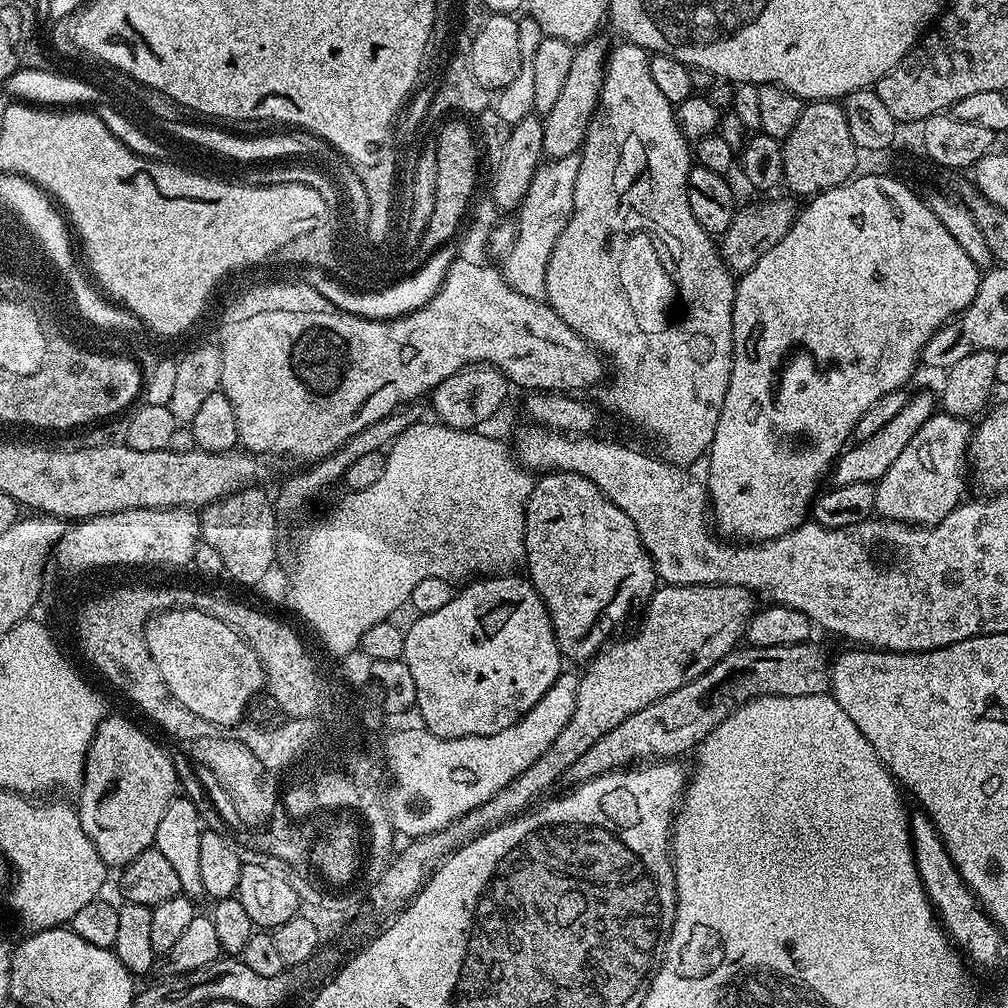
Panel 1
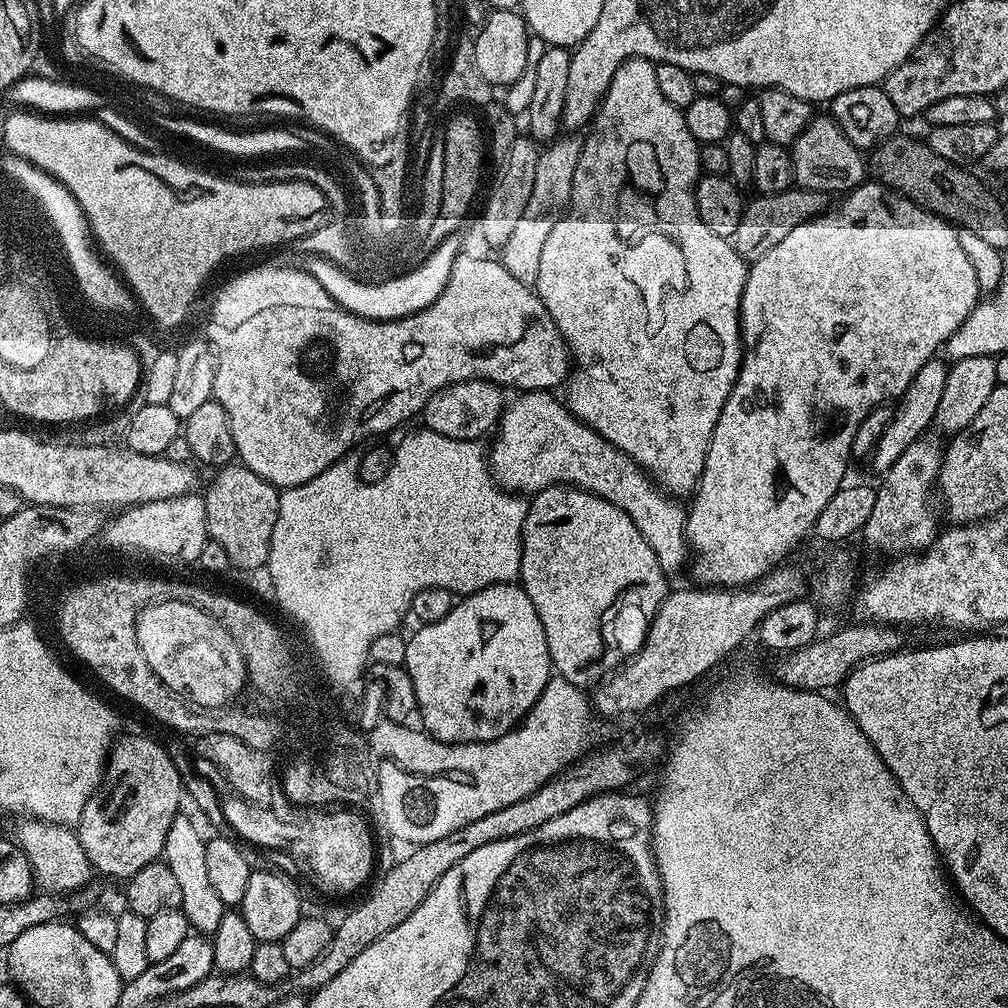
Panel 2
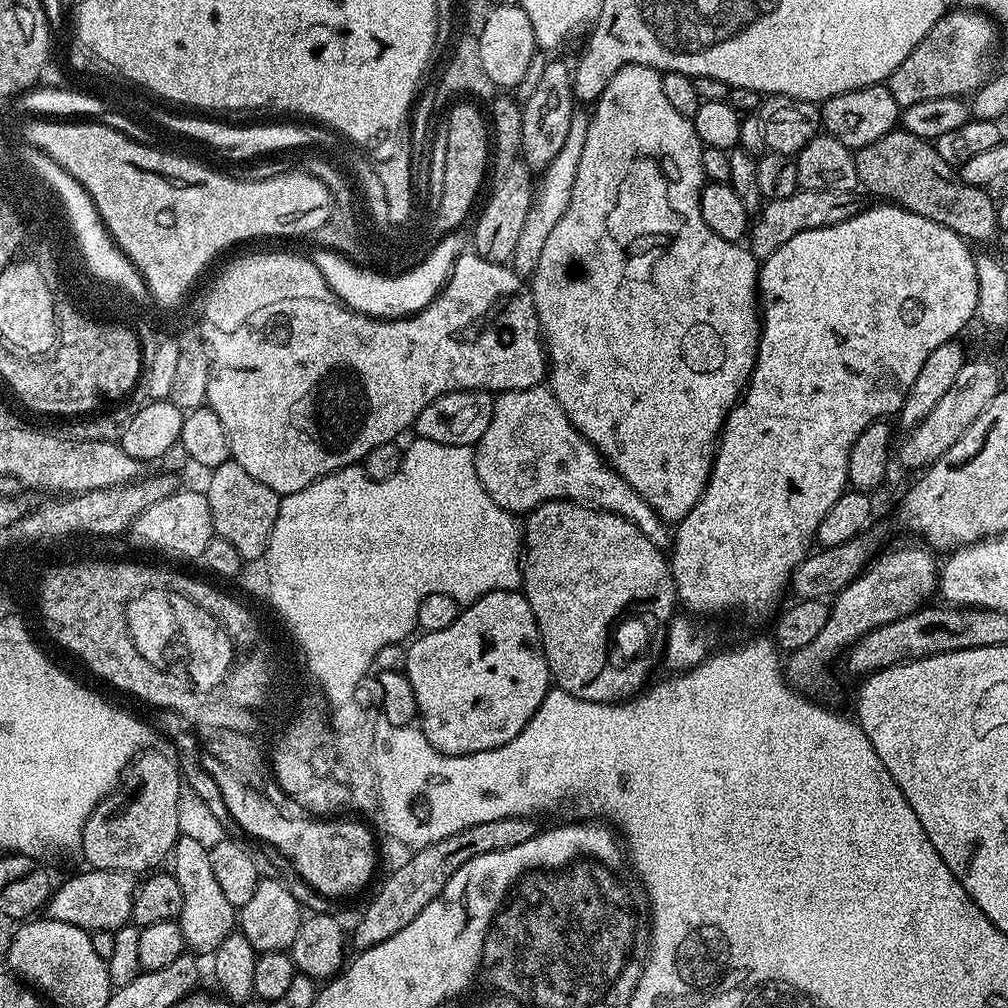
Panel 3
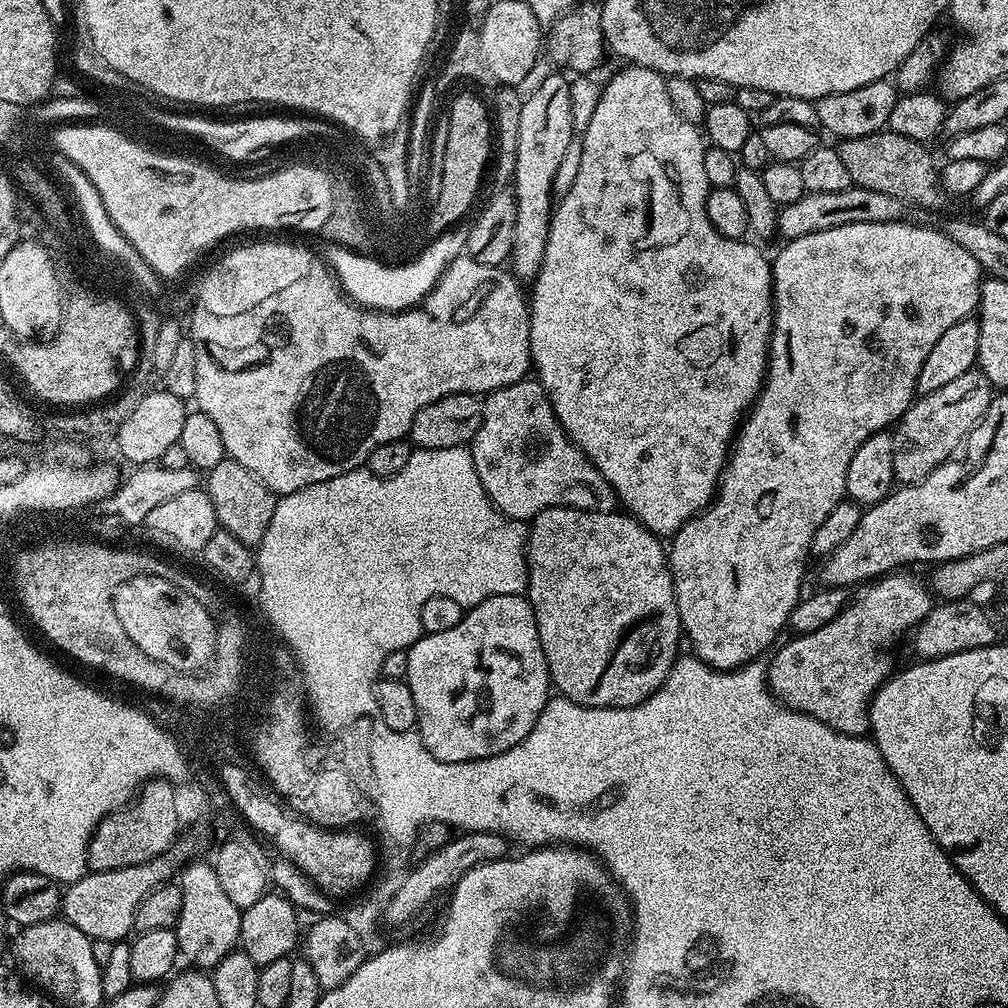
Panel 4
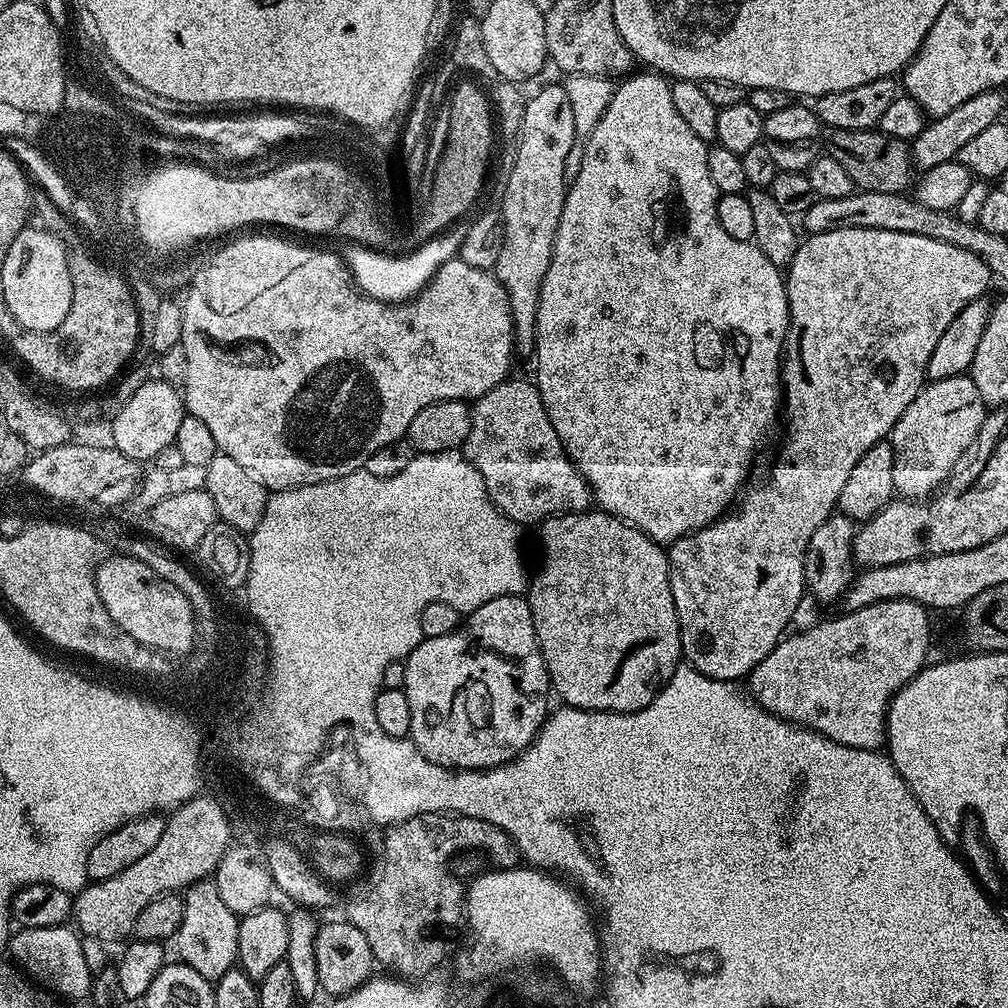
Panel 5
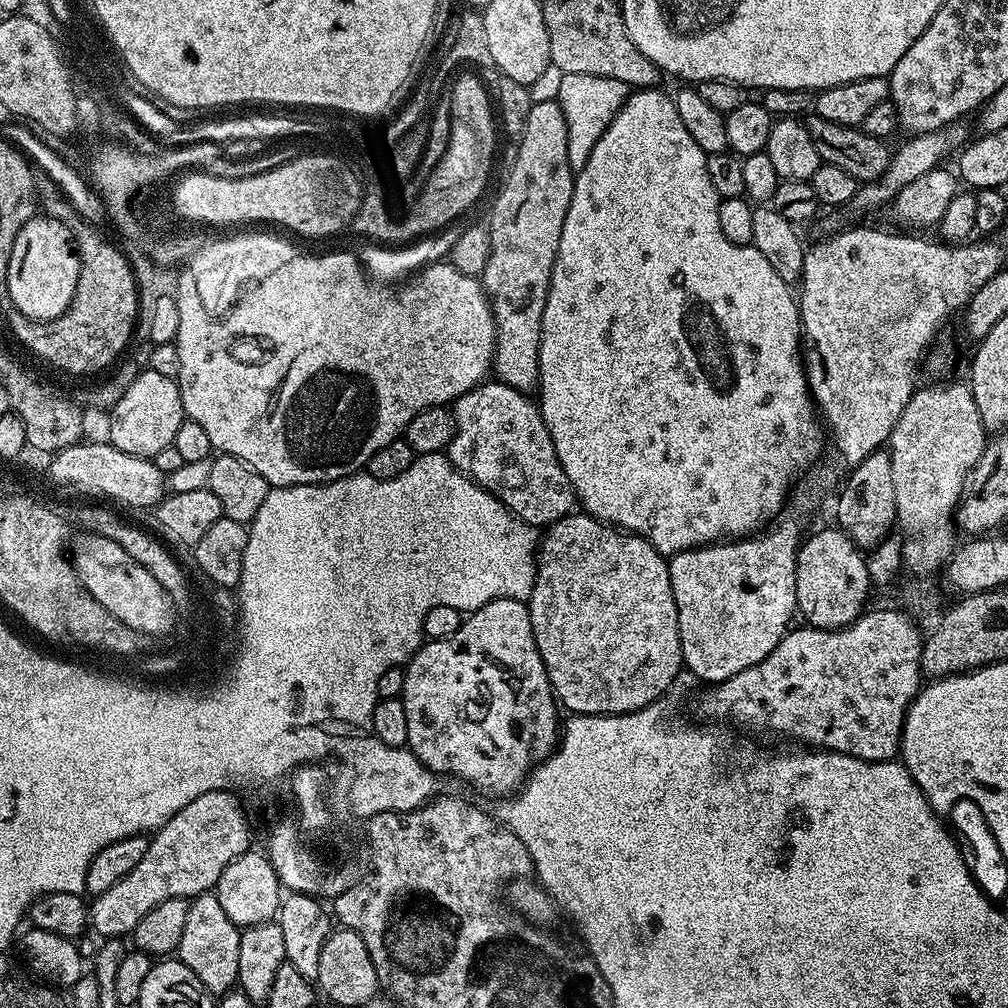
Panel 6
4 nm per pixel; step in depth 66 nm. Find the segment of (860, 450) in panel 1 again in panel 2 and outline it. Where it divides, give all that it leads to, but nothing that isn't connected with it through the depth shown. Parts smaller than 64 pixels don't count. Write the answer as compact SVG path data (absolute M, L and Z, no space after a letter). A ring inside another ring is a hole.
M940 358L928 360L926 366L922 366L922 370L918 370L918 374L914 374L914 382L910 382L910 386L906 386L906 390L901 394L890 422L886 426L886 430L882 430L882 438L878 438L876 449L870 457L872 468L877 474L888 472L890 466L894 466L894 462L898 462L898 458L902 458L902 454L906 454L908 447L915 440L921 439L927 433L924 431L928 427L931 429L935 425L938 402L942 402L942 390L946 390L948 381L949 365L943 359L941 360Z

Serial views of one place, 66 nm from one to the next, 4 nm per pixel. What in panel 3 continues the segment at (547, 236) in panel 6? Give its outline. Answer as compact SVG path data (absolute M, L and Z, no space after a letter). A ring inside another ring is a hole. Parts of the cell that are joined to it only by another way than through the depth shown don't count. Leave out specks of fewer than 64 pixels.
M549 59L542 70L542 78L534 94L523 101L522 107L522 142L520 156L525 164L533 170L543 170L547 164L554 162L554 154L562 150L566 134L570 130L570 118L574 111L572 94L573 73L560 60ZM573 104L573 105L572 105Z

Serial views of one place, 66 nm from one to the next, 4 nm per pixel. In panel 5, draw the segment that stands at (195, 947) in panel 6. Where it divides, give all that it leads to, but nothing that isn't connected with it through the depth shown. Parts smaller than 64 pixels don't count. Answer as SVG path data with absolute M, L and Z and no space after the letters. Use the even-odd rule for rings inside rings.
M215 879L199 880L198 883L183 889L182 895L184 897L182 926L178 926L174 937L176 952L180 955L177 957L186 966L198 970L198 974L202 974L202 978L214 982L218 978L222 978L222 974L226 974L232 968L237 967L236 955L238 954L238 926L240 925L240 920L236 913L230 910L230 906L226 906L226 902L222 902L222 898L218 898L218 886Z

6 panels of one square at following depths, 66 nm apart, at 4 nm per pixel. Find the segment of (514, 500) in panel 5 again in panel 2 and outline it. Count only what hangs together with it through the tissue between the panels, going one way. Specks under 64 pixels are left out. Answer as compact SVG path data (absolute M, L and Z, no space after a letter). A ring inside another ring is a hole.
M524 390L519 393L520 396L516 401L509 403L504 409L504 415L500 417L500 423L496 425L494 429L494 437L496 441L493 442L492 448L490 444L490 451L487 453L488 462L492 469L492 477L496 479L496 483L501 488L513 493L513 494L535 494L546 490L550 486L555 484L571 484L587 492L592 492L598 498L603 500L609 500L614 506L618 506L618 510L622 510L630 518L630 522L634 522L634 526L638 526L638 530L642 530L642 538L646 538L646 542L650 542L650 546L654 550L654 554L658 558L658 566L662 566L662 570L666 574L673 574L680 567L687 565L690 560L690 549L688 547L688 539L684 533L684 522L686 519L685 505L680 505L679 499L673 498L669 493L665 492L663 488L659 487L655 480L651 479L644 469L637 466L626 453L622 450L618 450L610 442L606 442L606 438L602 438L597 432L588 424L583 424L581 420L576 419L573 412L568 411L567 407L563 403L560 404L555 400L553 393L548 390Z

